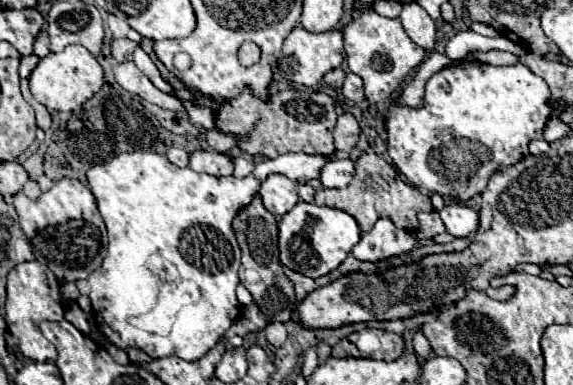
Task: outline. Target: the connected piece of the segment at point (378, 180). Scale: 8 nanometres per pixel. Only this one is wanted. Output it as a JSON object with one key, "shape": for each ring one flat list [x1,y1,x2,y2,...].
{"shape":[[365,152,355,160,355,174,347,188,341,190,319,190,315,196,317,206,339,208,351,214,363,232,369,232,378,218,385,217,393,220,397,228,417,230,417,212,431,212,429,196,421,194,415,186,401,180,399,172,379,158,375,152]]}

